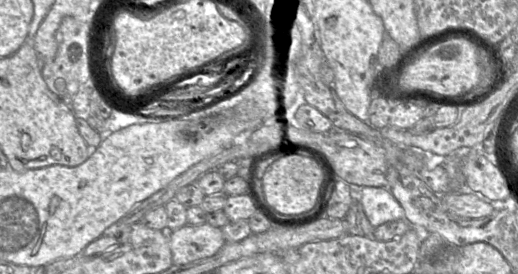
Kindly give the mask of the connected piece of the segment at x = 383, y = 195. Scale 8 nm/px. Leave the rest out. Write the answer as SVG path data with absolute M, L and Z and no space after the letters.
M387 187L355 189L364 213L373 227L405 219L405 211Z

